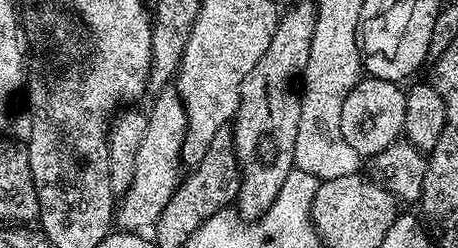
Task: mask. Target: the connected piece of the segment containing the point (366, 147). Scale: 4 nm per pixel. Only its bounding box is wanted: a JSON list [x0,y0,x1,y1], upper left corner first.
[340,76,406,159]

